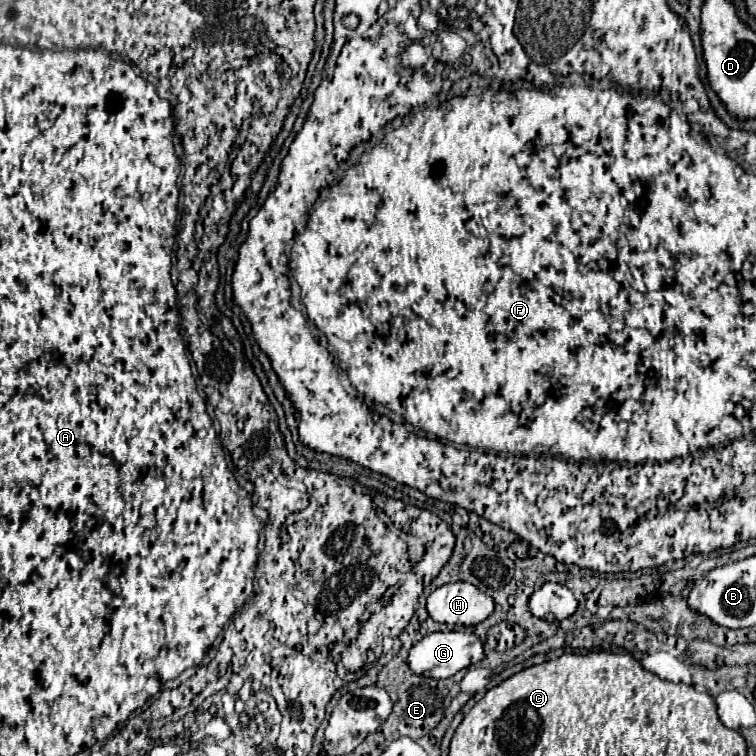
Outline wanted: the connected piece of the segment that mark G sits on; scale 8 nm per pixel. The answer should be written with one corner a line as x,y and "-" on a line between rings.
433,632
427,634
421,642
417,642
411,652
409,652
409,666
415,674
427,676
427,678
449,678
453,674
457,674
459,670
467,668
469,664
477,664
485,658
483,652
483,644
475,634
467,634
467,632

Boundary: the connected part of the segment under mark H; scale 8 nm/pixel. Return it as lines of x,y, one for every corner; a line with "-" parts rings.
469,582
443,584
427,598
429,616
449,628
477,626
493,608
493,598

